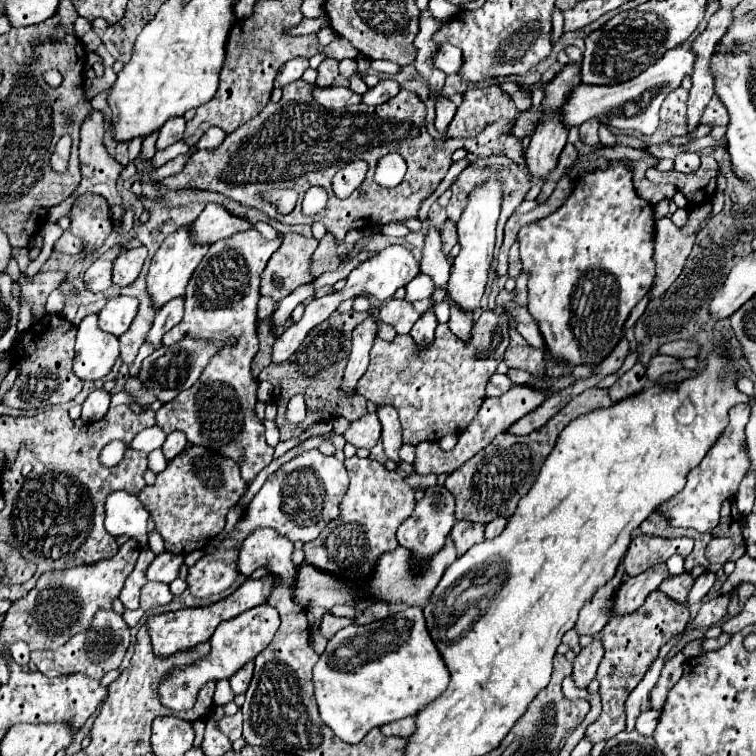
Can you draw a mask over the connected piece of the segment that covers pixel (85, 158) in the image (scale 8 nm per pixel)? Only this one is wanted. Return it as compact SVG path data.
M91 110L89 116L85 118L85 122L81 124L81 144L79 144L79 160L81 160L81 172L83 172L81 184L77 186L77 192L69 200L65 200L61 206L49 210L49 216L47 216L49 224L55 224L61 216L67 216L67 212L71 210L71 204L73 204L75 196L85 194L85 192L93 192L93 194L103 196L107 200L107 204L109 204L109 212L111 212L113 224L121 222L121 218L123 218L123 200L121 200L121 194L119 194L119 190L115 186L115 180L117 180L117 176L121 174L123 168L107 154L107 150L105 150L105 146L101 142L103 134L105 134L105 116L99 110Z

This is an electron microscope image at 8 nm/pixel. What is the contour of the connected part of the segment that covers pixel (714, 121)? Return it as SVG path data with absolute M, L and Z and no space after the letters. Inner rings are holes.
M713 96L713 100L707 104L705 114L703 114L701 120L703 120L703 124L711 124L711 126L717 126L717 124L727 126L729 114L727 114L727 109L717 96Z

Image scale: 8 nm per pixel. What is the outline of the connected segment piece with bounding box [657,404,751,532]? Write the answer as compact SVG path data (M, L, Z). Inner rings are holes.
M749 404L733 406L729 410L729 424L727 424L725 432L721 432L719 440L709 448L705 458L687 474L685 488L677 496L673 496L665 504L661 504L661 508L657 506L657 512L661 516L665 516L669 520L669 524L673 524L675 528L677 526L693 528L697 532L707 532L717 526L721 504L727 498L735 496L741 480L745 478L745 474L751 468L751 458L749 458L747 442L745 442L745 426L749 422L749 414L751 414Z

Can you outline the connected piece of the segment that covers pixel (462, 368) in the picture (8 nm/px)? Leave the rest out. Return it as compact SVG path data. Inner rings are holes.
M485 310L481 318L473 324L473 340L469 344L461 344L453 332L449 332L447 324L439 324L435 330L435 340L427 350L417 352L413 338L409 334L397 336L393 342L385 342L379 336L373 342L369 368L365 376L357 384L357 392L375 404L391 404L397 408L403 428L403 444L417 446L419 442L437 442L445 434L459 436L473 420L477 410L485 400L485 386L489 378L495 374L497 364L503 360L503 352L509 344L509 320L505 314L497 314L493 310Z

